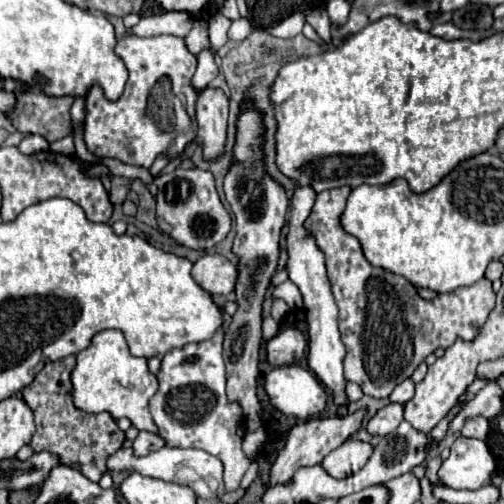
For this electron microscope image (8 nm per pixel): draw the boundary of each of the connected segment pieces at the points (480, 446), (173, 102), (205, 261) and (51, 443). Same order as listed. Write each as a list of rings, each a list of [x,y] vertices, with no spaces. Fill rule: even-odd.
[[[459,436],[451,446],[449,458],[439,470],[439,480],[455,490],[479,490],[491,480],[495,458],[481,440]]]
[[[127,36],[127,38],[117,42],[115,54],[127,66],[129,80],[125,84],[125,92],[115,102],[105,98],[103,88],[99,84],[93,84],[89,88],[89,92],[85,96],[85,114],[87,114],[85,116],[85,144],[87,144],[87,150],[97,158],[115,158],[123,164],[135,164],[135,166],[143,166],[143,168],[151,168],[155,158],[163,152],[169,156],[169,160],[175,160],[177,156],[181,156],[189,148],[189,144],[197,136],[195,100],[197,100],[199,92],[191,86],[191,78],[193,78],[193,72],[197,66],[197,58],[185,48],[185,42],[177,36],[151,36],[151,38]],[[161,78],[167,78],[171,82],[171,98],[167,104],[167,112],[157,112],[157,124],[155,124],[153,118],[147,114],[147,100],[149,100],[151,90],[155,88],[155,84]]]
[[[205,254],[193,266],[193,278],[201,288],[211,292],[213,296],[231,294],[235,290],[237,276],[237,266],[221,254]]]
[[[75,356],[61,358],[57,362],[45,364],[45,368],[35,376],[35,380],[21,390],[23,400],[35,414],[37,432],[31,438],[33,452],[51,452],[61,464],[71,466],[85,474],[91,482],[99,482],[107,472],[107,458],[117,452],[125,440],[125,432],[117,428],[115,420],[107,414],[89,414],[73,406],[69,374],[73,370]]]

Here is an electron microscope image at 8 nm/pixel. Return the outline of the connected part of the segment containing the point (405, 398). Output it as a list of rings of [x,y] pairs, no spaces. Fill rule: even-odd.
[[[407,378],[407,380],[403,380],[403,382],[393,390],[393,394],[389,396],[389,400],[391,400],[391,402],[405,404],[405,402],[409,402],[409,400],[413,398],[413,394],[415,394],[415,384],[413,384],[411,378]]]

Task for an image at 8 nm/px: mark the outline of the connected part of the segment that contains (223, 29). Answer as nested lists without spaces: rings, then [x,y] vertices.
[[[215,14],[209,20],[209,40],[211,40],[211,48],[213,50],[219,50],[227,42],[229,26],[231,26],[231,20],[225,18],[223,14]]]

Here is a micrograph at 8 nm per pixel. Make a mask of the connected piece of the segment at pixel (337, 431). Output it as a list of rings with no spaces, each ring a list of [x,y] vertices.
[[[365,408],[355,410],[353,414],[345,414],[345,416],[329,416],[329,418],[311,418],[307,422],[299,422],[289,430],[289,436],[285,440],[285,446],[279,450],[275,462],[271,464],[271,472],[269,472],[269,484],[267,488],[273,488],[277,484],[291,484],[293,476],[299,468],[305,466],[315,466],[321,464],[323,458],[333,452],[335,448],[339,448],[347,438],[351,438],[363,424],[363,418],[367,416]]]

